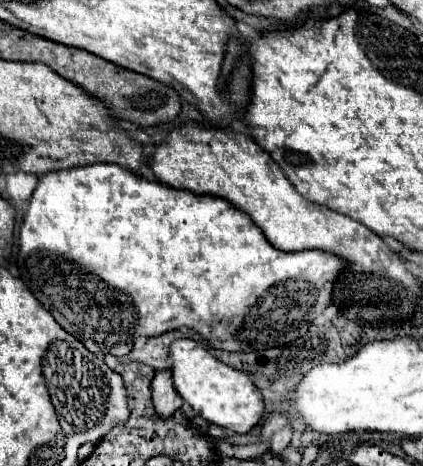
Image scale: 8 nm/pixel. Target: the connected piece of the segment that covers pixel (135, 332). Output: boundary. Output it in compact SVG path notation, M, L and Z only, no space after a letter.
M95 163L95 165L71 167L65 171L51 171L39 175L37 187L29 199L29 207L25 211L19 231L17 265L23 283L67 333L79 339L91 353L95 355L111 353L115 357L127 357L129 351L133 349L135 339L139 337L157 337L161 333L175 331L179 327L195 329L203 339L211 341L213 349L229 353L253 353L291 343L297 337L305 335L313 319L317 319L323 313L323 309L331 305L333 281L337 279L337 271L341 271L341 263L337 263L333 255L325 255L325 251L301 251L301 255L285 255L283 251L269 247L265 243L265 235L261 235L261 229L253 227L247 215L241 215L237 209L229 207L223 199L213 199L213 195L193 195L191 191L171 189L157 181L139 177L133 171L119 167L115 163Z

